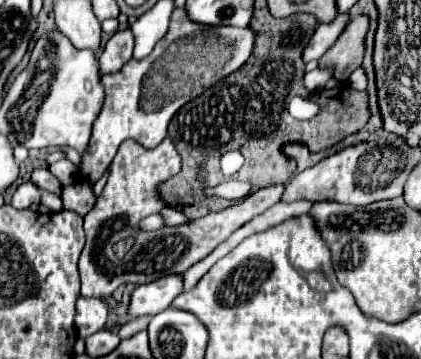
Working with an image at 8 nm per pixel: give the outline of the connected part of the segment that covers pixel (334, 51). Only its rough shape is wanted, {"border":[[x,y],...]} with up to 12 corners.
{"border":[[355,16],[319,60],[349,80],[363,62],[369,18]]}

